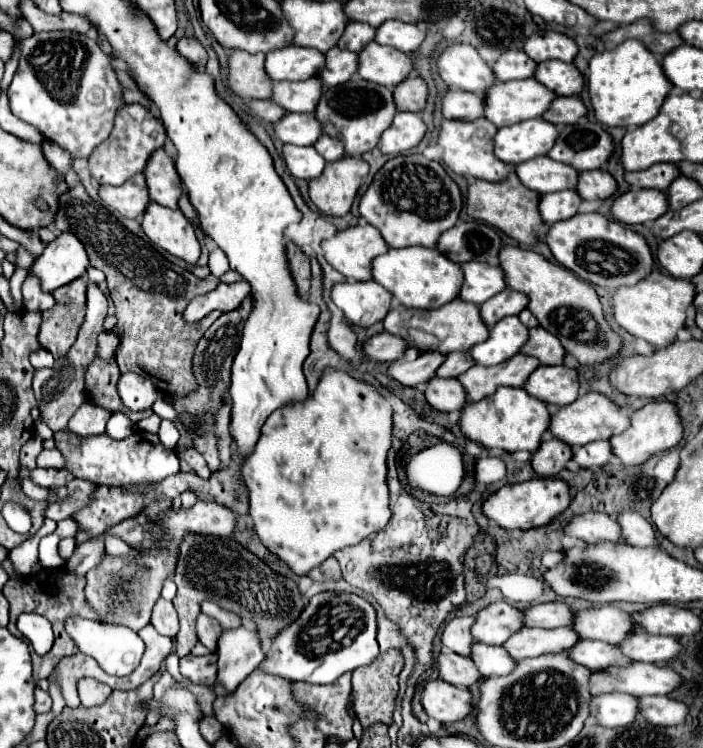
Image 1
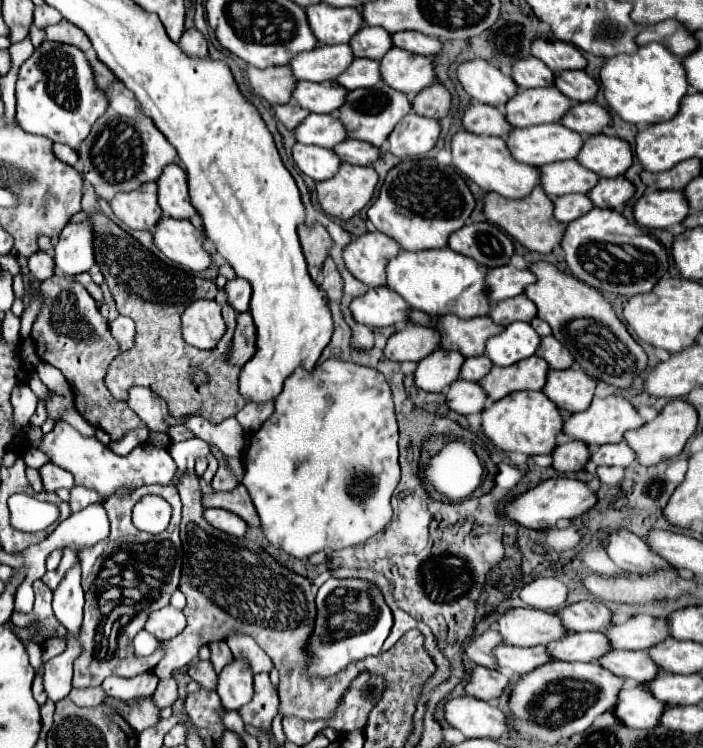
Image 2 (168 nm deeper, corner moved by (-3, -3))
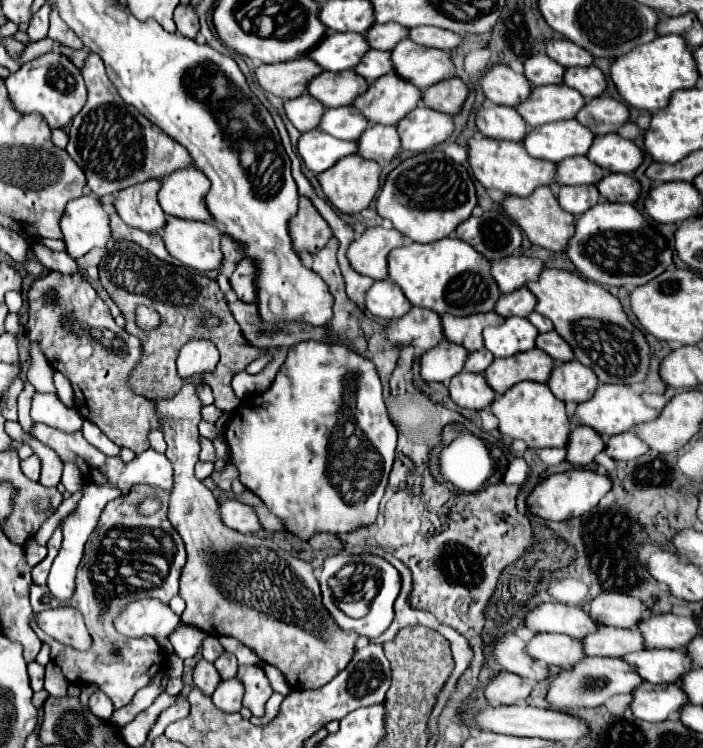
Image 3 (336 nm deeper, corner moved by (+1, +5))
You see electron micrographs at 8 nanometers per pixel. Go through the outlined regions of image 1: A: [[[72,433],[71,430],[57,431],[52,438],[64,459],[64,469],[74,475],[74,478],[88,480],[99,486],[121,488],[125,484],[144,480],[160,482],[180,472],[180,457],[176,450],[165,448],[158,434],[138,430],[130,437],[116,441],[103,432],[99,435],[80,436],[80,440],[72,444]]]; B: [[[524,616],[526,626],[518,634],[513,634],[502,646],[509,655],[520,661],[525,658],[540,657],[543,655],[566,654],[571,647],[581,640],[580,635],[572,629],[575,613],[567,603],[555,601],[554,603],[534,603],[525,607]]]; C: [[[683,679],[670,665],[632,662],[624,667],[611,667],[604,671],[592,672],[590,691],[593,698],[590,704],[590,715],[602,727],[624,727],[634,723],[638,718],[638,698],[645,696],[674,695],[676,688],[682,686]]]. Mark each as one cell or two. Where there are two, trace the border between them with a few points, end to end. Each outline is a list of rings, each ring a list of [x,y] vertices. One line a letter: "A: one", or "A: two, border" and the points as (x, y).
A: one
B: two, border (526, 626), (543, 628), (571, 627)
C: two, border (593, 696), (607, 692), (626, 692), (638, 697)

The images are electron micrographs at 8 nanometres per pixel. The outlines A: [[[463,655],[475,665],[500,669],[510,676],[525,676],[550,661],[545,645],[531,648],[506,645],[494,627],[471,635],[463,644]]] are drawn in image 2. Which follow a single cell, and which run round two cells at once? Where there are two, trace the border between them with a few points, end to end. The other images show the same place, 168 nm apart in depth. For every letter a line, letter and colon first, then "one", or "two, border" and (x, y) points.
A: two, border (503, 643), (499, 643), (491, 651), (497, 668)

